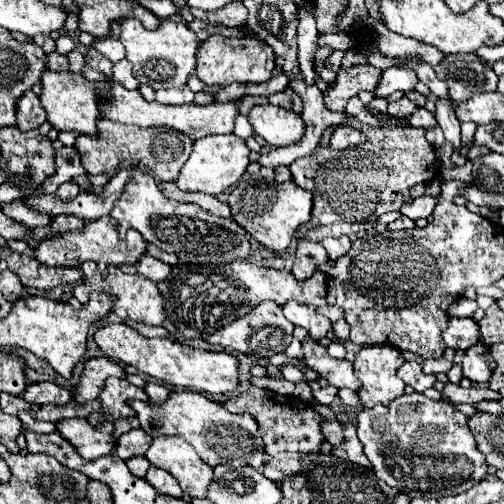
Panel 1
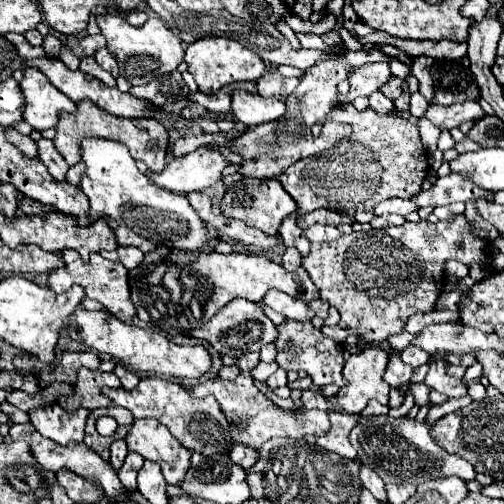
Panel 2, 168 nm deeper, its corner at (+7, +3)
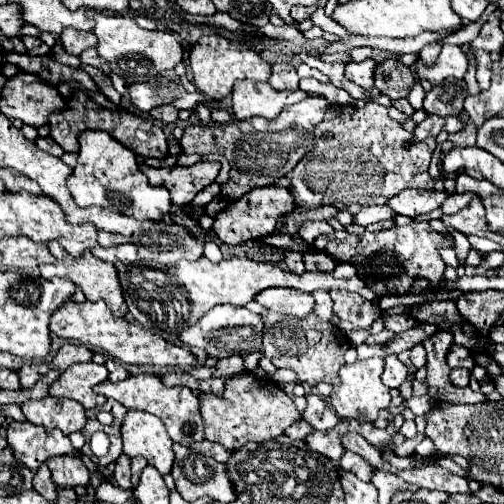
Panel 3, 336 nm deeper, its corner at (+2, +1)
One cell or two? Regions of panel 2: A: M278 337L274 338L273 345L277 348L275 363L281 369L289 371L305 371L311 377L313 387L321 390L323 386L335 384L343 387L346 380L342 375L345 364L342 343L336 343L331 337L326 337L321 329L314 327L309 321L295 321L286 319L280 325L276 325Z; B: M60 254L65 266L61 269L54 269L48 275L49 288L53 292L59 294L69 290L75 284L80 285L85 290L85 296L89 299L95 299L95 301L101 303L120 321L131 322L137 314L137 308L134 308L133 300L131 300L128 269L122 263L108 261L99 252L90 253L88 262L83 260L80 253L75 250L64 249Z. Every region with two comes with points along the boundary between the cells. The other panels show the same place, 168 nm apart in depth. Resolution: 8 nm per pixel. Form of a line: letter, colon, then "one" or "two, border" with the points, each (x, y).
A: one
B: one

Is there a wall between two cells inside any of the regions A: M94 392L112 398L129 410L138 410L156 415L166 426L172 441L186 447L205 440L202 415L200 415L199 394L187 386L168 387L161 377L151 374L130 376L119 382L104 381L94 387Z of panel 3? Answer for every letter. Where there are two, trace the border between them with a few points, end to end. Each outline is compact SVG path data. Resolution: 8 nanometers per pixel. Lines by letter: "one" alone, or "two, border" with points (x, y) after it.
A: one

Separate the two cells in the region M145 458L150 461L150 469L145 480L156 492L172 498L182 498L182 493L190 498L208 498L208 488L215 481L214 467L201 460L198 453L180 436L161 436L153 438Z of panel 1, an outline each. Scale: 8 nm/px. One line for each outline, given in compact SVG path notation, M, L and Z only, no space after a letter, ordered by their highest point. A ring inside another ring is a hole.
M180 436L153 438L145 458L176 478L190 498L208 498L208 488L215 481L214 467L201 460L198 453Z
M151 465L146 473L145 480L149 482L159 494L172 498L182 498L183 491L176 481L176 478L169 472L166 472L166 470L161 470L161 468Z

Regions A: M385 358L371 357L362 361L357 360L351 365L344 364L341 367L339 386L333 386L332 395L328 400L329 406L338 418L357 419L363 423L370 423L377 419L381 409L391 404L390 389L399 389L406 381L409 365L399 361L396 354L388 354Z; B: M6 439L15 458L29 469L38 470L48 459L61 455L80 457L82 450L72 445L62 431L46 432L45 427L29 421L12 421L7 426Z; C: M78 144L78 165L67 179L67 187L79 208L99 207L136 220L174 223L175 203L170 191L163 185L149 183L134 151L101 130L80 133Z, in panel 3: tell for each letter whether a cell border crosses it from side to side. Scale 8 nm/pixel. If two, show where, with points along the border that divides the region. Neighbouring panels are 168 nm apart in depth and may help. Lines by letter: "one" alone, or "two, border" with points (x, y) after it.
A: two, border (385, 359), (380, 379), (390, 388)
B: one
C: one

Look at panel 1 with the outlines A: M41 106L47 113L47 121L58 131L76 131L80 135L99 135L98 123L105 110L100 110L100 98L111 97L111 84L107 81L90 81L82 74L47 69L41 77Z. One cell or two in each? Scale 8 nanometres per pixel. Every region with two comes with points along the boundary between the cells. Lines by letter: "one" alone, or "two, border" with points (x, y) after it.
A: one

